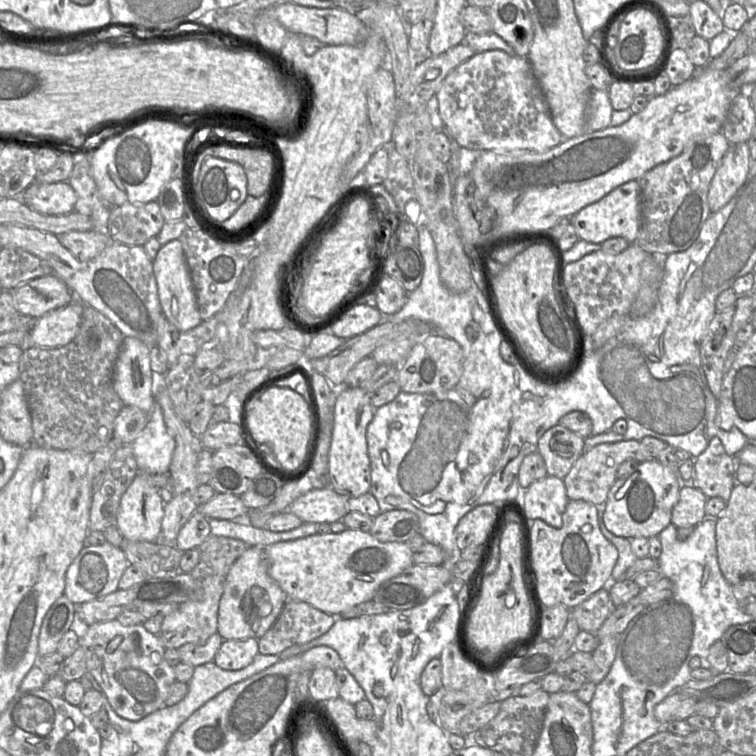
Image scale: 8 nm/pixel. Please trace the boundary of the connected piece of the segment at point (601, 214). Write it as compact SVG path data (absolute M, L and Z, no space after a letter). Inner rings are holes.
M637 180L628 181L612 190L599 201L590 204L578 213L570 217L573 226L580 240L602 244L613 237L622 237L630 244L634 243L640 225L640 198L641 188Z

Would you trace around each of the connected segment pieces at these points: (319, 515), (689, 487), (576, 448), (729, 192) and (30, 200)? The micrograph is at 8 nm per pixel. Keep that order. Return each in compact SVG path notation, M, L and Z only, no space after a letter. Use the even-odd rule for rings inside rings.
M330 486L313 488L297 497L289 505L288 511L303 522L333 523L349 512L348 498Z
M683 484L679 491L679 500L672 510L671 523L677 528L697 526L706 516L705 505L707 499L700 489L694 487L692 484Z
M560 424L548 429L538 441L548 475L564 479L583 454L584 444L583 437Z
M747 142L730 144L708 190L711 213L723 208L744 184L751 166Z
M67 181L32 183L20 197L34 211L49 216L66 215L74 211L77 202L77 195Z

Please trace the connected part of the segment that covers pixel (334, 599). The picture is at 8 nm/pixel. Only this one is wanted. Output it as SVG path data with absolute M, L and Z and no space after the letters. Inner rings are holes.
M347 528L340 533L314 535L280 541L264 548L268 574L287 594L289 600L309 603L331 615L339 615L352 607L372 600L378 587L413 565L412 549L405 542L381 542L369 532Z

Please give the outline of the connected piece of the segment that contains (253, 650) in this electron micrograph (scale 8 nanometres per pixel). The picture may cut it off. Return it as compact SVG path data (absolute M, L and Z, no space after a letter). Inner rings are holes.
M255 638L224 640L213 662L221 669L236 671L252 663L258 653L258 640Z

